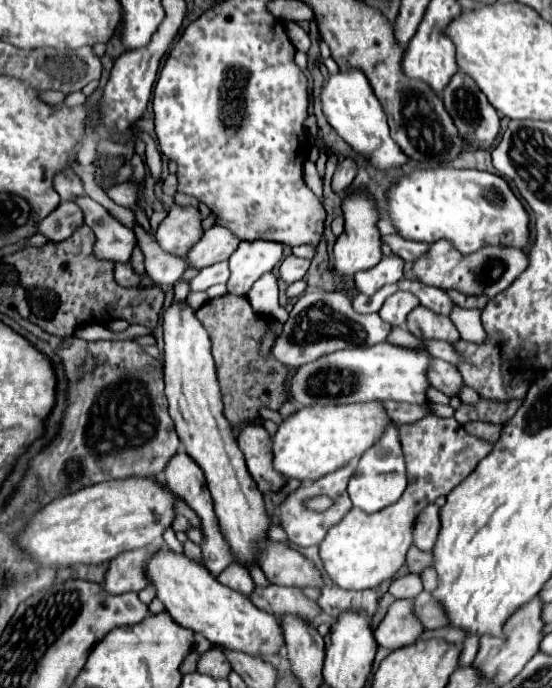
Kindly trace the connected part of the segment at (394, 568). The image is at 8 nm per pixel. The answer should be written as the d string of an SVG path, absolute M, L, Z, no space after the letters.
M422 417L412 425L400 425L400 443L406 455L408 487L402 497L376 513L364 513L362 509L350 509L344 519L328 529L328 535L320 543L320 559L328 577L340 589L374 589L382 581L392 579L404 565L406 551L412 545L412 523L424 505L434 503L440 495L448 495L460 485L484 459L494 445L490 441L472 437L454 417Z

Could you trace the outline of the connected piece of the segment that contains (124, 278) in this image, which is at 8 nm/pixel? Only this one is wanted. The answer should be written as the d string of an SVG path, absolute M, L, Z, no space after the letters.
M116 263L116 269L114 269L114 277L116 277L116 283L120 287L136 287L140 283L140 277L132 271L132 267L126 263L126 265L120 265Z

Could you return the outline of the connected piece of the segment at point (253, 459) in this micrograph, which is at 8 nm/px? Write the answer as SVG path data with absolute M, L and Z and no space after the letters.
M248 423L238 435L238 447L246 457L246 467L262 493L278 491L284 485L284 477L272 467L270 435L258 423Z

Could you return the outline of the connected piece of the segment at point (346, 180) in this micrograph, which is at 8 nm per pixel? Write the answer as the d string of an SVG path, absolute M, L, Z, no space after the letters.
M346 157L346 159L336 167L336 171L334 171L334 177L332 177L332 189L334 189L336 193L342 193L342 191L354 181L356 173L358 173L356 161L350 159L350 157Z

